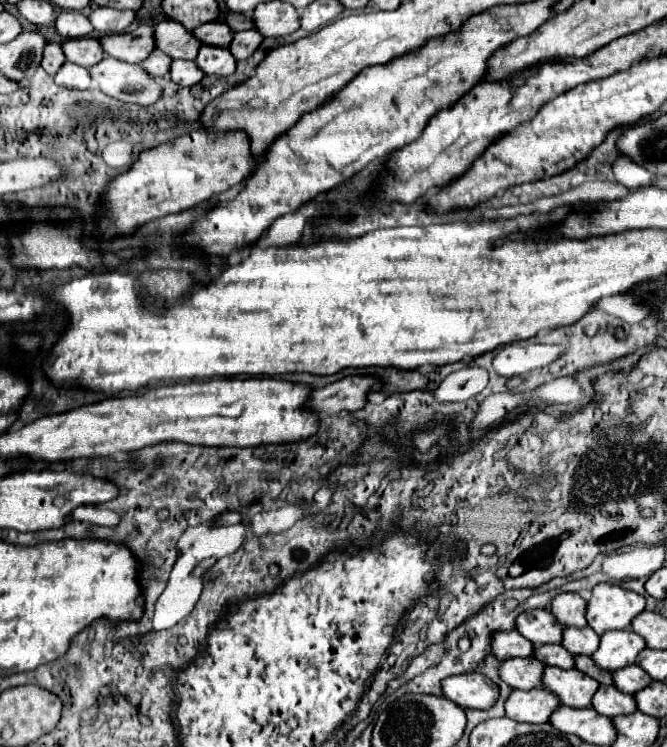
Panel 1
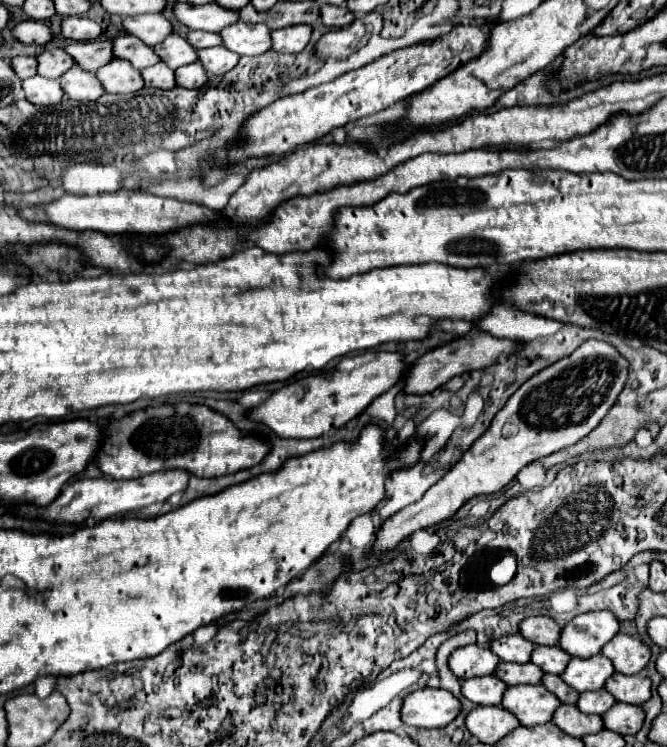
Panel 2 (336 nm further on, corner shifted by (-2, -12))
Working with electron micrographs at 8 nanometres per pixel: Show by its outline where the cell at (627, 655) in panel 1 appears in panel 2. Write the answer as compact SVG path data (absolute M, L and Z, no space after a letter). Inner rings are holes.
M597 654L591 658L573 658L561 678L577 692L587 692L601 690L605 686L605 680L613 676L613 672L613 662L603 654Z

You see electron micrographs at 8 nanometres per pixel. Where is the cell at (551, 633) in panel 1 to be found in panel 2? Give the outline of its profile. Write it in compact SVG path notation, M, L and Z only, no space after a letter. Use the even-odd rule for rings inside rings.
M509 634L497 638L489 644L489 648L503 660L503 662L529 662L533 652L533 642L525 640L521 634Z

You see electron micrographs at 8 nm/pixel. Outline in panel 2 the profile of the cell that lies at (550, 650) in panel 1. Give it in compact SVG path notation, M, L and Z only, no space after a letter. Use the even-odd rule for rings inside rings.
M499 662L495 674L505 680L505 684L515 686L515 684L541 684L543 672L537 668L537 664L511 664L511 662Z

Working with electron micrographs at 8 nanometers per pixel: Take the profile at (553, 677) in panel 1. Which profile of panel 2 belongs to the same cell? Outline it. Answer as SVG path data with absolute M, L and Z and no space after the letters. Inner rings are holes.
M537 684L509 686L501 704L513 712L523 726L539 726L553 720L553 714L561 706L561 700L543 684Z

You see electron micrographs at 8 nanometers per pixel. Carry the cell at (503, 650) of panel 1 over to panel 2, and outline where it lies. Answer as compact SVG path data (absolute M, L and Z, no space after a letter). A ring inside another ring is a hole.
M477 644L457 648L449 658L449 668L455 676L467 680L473 676L493 674L501 660L489 648L481 648Z

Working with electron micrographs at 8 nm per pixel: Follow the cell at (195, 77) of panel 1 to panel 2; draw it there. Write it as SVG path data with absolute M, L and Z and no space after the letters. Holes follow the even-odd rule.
M163 62L155 64L153 68L141 70L141 74L145 76L145 86L153 86L153 88L159 88L159 90L171 90L171 88L177 86L173 70L167 68Z

